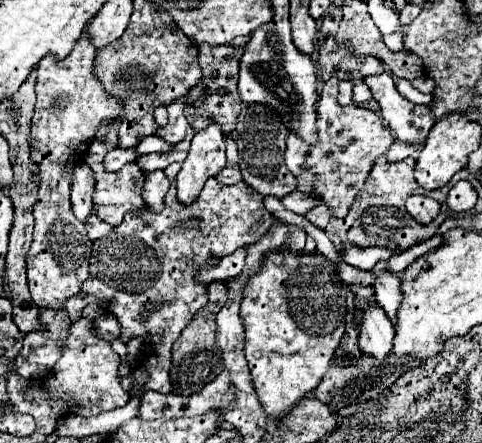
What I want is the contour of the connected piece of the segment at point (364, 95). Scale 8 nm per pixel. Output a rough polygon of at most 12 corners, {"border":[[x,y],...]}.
{"border":[[357,82],[353,88],[353,102],[371,100],[371,90]]}

